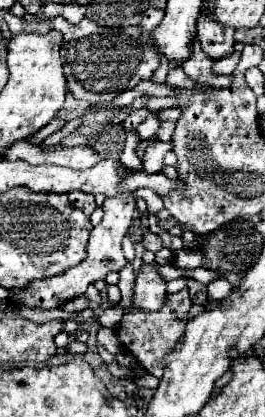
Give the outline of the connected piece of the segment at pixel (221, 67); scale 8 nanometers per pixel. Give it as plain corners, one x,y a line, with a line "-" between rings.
233,51
233,53
229,53
229,57
217,61
217,63
213,65
213,71
215,71
217,75
231,75
233,69
235,69
235,65
239,63
239,59
241,59
241,55
239,55
237,51

